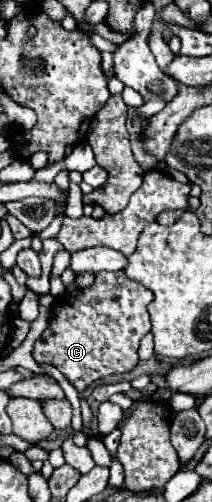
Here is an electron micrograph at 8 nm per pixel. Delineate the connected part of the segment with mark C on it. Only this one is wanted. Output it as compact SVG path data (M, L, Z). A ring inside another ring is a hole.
M99 272L95 274L95 284L89 290L79 290L77 294L65 292L63 296L59 296L51 308L53 318L49 322L49 326L45 328L45 332L39 336L39 340L35 342L33 348L33 358L41 364L53 364L57 366L69 382L81 378L87 384L93 384L109 374L117 374L117 372L127 372L131 368L135 368L139 356L139 340L151 332L151 320L149 320L149 312L147 306L153 300L153 292L145 286L139 286L139 282L133 282L125 276L125 272Z

